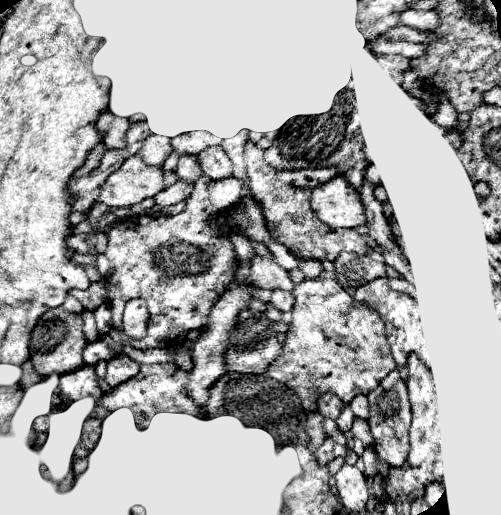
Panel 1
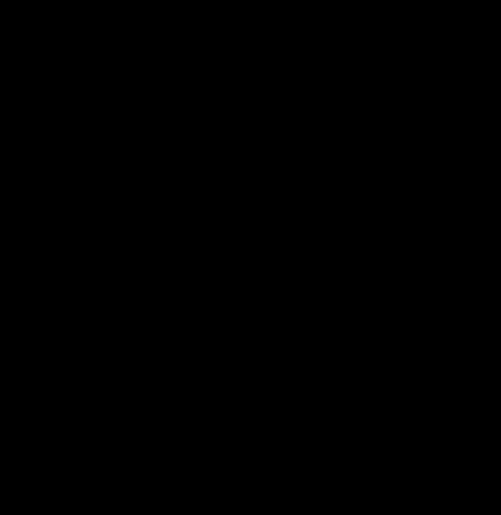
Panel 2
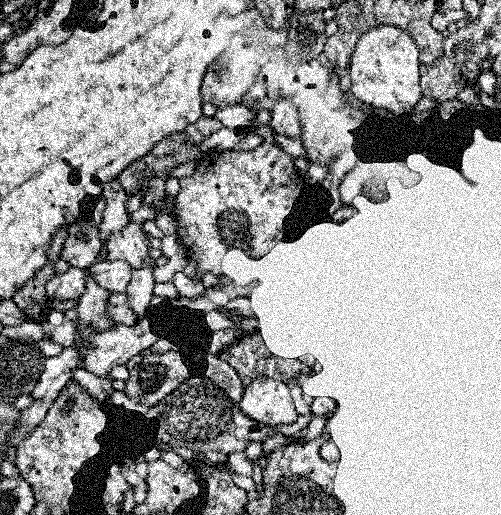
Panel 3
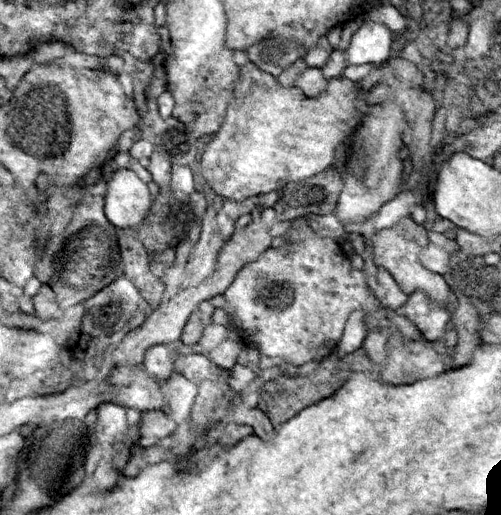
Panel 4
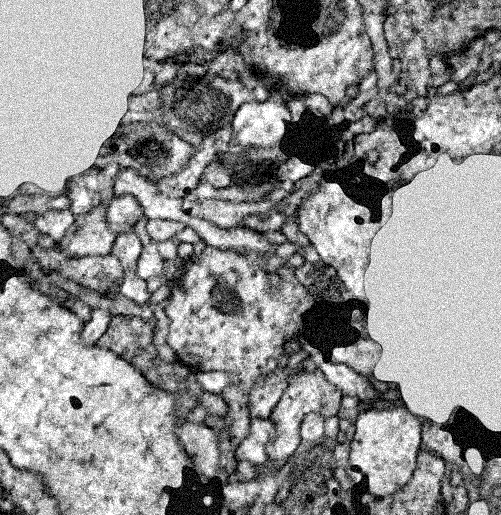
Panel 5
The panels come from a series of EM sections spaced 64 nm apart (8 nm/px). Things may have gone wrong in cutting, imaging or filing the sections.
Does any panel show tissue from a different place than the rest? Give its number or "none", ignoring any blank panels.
none

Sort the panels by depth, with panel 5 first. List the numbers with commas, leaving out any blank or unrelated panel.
5, 4, 3, 1

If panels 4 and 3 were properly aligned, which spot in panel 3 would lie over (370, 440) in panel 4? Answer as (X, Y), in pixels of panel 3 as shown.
(138, 83)

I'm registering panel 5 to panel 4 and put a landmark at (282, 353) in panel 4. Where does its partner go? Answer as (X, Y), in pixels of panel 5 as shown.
(171, 321)

